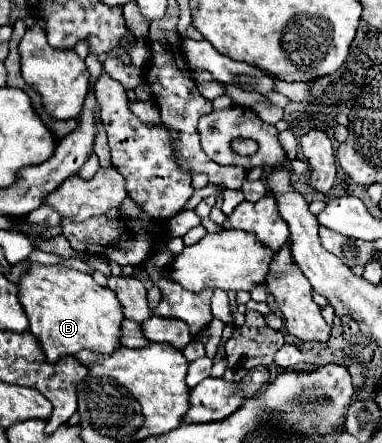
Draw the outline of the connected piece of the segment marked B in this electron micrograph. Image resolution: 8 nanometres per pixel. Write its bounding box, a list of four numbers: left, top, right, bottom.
[18,262,124,362]

